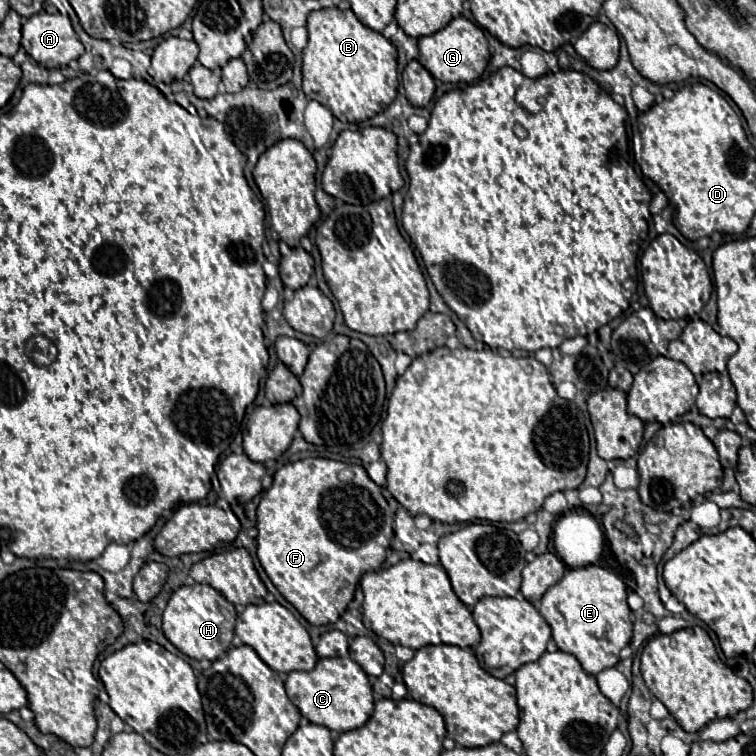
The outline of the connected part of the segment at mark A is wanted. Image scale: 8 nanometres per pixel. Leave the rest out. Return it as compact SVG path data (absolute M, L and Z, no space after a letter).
M39 12L23 20L21 46L25 52L45 68L63 68L83 54L69 16Z

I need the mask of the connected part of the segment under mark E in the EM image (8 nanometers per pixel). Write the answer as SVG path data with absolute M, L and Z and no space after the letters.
M601 566L569 568L563 580L545 592L539 612L551 626L559 650L573 654L583 670L593 676L615 666L621 648L631 642L633 612L627 604L627 588L619 576Z

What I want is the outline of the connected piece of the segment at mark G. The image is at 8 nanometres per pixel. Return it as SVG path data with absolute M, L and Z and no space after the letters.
M459 16L451 20L443 30L419 38L419 58L417 58L437 80L441 82L475 82L487 68L489 44L483 30L471 20Z

